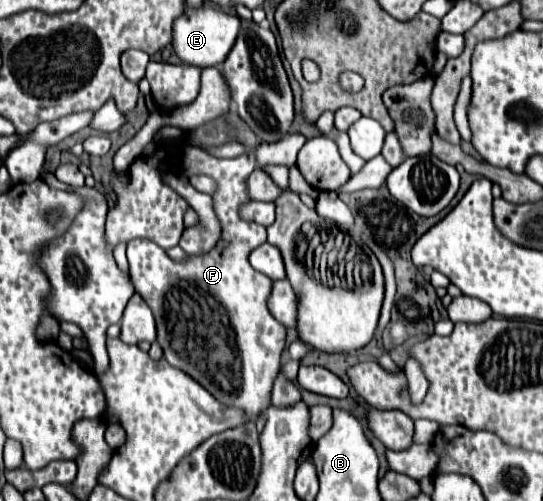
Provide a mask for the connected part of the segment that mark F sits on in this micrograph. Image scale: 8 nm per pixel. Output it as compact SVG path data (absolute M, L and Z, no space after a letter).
M234 112L228 113L228 123L232 125L231 137L236 137L239 143L246 145L250 151L234 159L219 159L206 153L206 151L184 151L182 167L184 173L190 175L210 175L218 183L218 191L212 197L214 209L218 213L218 219L222 223L222 237L218 245L200 257L190 257L186 263L176 263L168 257L167 253L158 245L154 245L148 239L132 239L128 242L128 263L130 263L130 277L136 287L136 293L148 303L156 317L158 325L158 343L164 349L164 359L182 369L184 373L198 379L200 385L204 385L220 403L224 405L236 405L246 411L246 415L254 421L262 411L270 405L270 387L272 379L280 369L280 355L286 345L286 327L278 323L268 309L268 297L272 279L254 271L250 267L248 255L258 245L266 243L266 229L258 223L250 223L238 215L240 207L250 201L250 195L246 191L246 177L257 167L254 157L254 149L260 143L260 139L252 133L250 128Z

